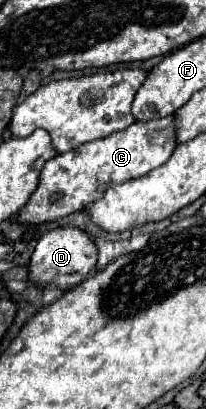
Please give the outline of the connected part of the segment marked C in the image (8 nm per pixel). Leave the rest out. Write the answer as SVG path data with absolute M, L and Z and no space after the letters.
M173 117L153 119L145 123L133 123L131 127L113 133L109 137L89 141L75 151L55 155L43 165L39 185L29 197L27 205L17 213L19 223L47 223L67 217L75 211L89 207L93 201L101 199L105 191L113 185L137 179L163 165L175 149Z

